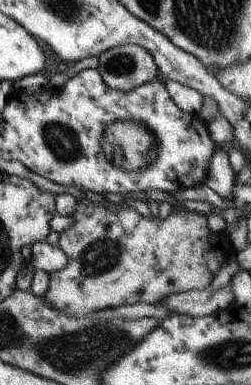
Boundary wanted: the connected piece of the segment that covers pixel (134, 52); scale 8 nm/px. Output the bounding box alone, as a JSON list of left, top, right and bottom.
[96,44,158,92]

